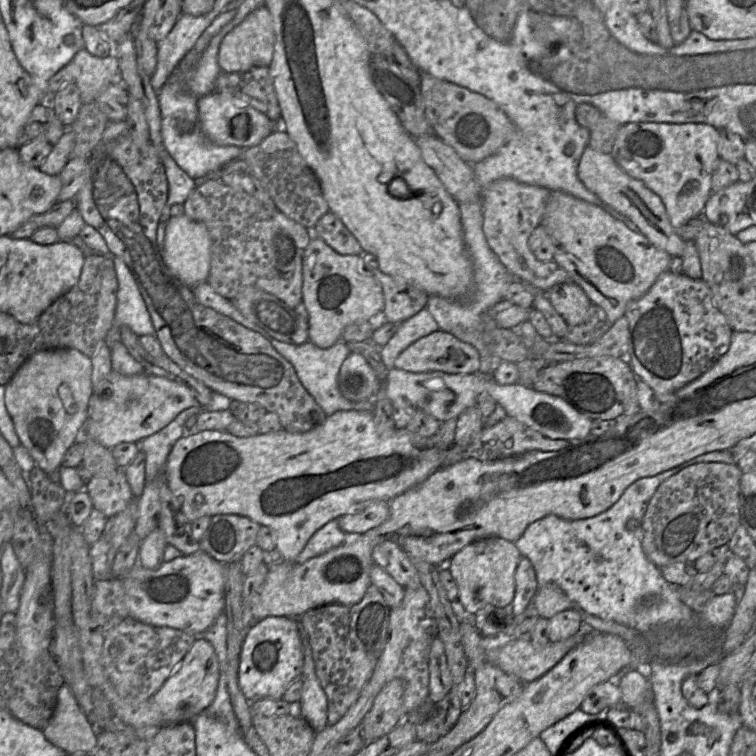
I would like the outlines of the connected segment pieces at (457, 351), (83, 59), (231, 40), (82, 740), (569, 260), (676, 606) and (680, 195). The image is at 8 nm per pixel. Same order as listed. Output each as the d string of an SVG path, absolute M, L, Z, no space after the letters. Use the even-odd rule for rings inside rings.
M441 329L410 344L394 362L394 368L409 372L440 371L448 374L471 374L478 372L479 366L480 356L476 348Z
M86 48L79 50L72 59L72 63L79 68L79 75L75 78L82 104L96 101L98 95L119 77L119 62L115 54L99 58L91 55Z
M263 4L223 37L219 45L218 64L222 71L229 73L246 72L254 67L269 66L273 59L274 46L275 32L272 17Z
M65 683L58 690L53 715L42 732L49 742L67 754L93 754L97 745L95 727Z
M551 191L540 225L545 228L554 245L553 260L555 260L557 264L566 270L571 276L572 280L585 291L591 303L596 304L604 309L610 324L613 324L616 320L621 318L625 314L627 305L631 301L642 297L652 287L658 277L663 272L669 270L670 264L672 262L672 256L669 253L654 246L642 233L633 232L623 222L615 219L602 208L562 191Z
M731 450L705 453L655 476L636 480L626 488L616 503L591 518L566 520L551 514L532 522L514 544L521 556L532 563L538 586L555 583L585 612L636 629L645 637L647 653L651 651L651 644L662 635L700 628L700 617L680 599L678 587L666 581L660 569L645 555L642 548L642 521L650 499L662 482L681 469L702 462L736 464L736 459ZM629 519L637 521L634 530L626 529Z
M628 123L619 128L610 154L624 172L632 178L642 181L661 198L671 225L677 230L689 220L701 217L703 214L712 194L712 176L720 160L719 137L719 130L705 123Z

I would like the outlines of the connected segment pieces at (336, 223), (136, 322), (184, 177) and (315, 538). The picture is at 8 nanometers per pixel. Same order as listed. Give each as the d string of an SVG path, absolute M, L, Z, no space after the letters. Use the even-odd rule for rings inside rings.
M331 211L326 212L312 228L312 235L324 240L341 255L361 254L362 248L341 219Z
M113 257L113 263L118 280L117 307L113 325L104 339L110 349L114 343L121 341L120 329L123 326L129 327L137 336L155 335L150 314L132 273L121 258Z
M164 151L165 172L168 179L168 196L166 204L162 210L160 221L168 222L171 217L171 208L173 205L183 205L189 195L195 190L196 184L194 179L183 171L168 151Z
M337 519L330 520L318 529L307 541L296 562L302 564L311 558L344 544L347 533L342 531Z

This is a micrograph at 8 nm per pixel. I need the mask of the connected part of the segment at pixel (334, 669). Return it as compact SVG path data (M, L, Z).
M371 584L362 600L356 604L325 604L310 609L299 618L303 634L311 647L316 675L327 697L328 725L337 723L346 714L370 679L386 642L389 612L390 607L382 593Z

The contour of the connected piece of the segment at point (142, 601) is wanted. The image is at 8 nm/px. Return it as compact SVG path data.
M204 552L182 555L163 562L157 569L146 569L138 560L122 577L127 614L131 618L153 626L167 626L193 635L200 635L224 613L226 565L214 560Z

